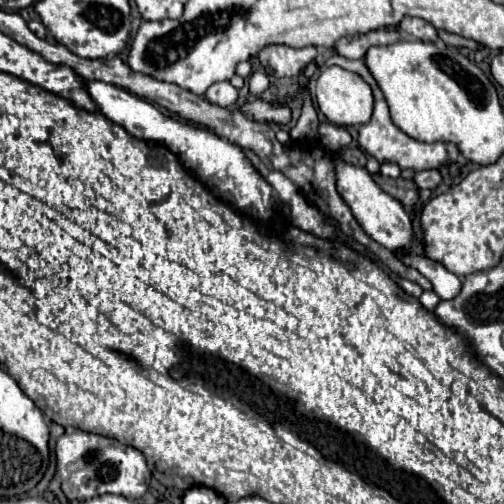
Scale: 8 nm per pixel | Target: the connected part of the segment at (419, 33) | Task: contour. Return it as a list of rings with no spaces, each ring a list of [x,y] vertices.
[[[406,16],[400,22],[400,30],[406,32],[406,34],[410,34],[410,36],[414,36],[414,38],[418,38],[418,40],[436,40],[438,38],[436,28],[430,22],[422,20],[422,18],[410,18],[410,16]]]

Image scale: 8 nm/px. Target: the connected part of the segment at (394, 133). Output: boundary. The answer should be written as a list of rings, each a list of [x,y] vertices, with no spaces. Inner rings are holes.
[[[380,100],[374,104],[374,112],[368,124],[358,126],[358,144],[360,148],[370,154],[372,158],[376,158],[380,164],[384,162],[396,162],[400,168],[412,168],[416,172],[422,170],[430,170],[430,168],[442,168],[448,160],[448,152],[444,148],[442,142],[434,142],[434,144],[426,144],[426,142],[418,142],[410,136],[406,136],[390,118],[388,114],[388,104],[386,100]]]

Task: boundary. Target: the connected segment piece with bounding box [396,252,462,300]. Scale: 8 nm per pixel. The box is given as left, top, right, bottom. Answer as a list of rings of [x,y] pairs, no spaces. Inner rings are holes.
[[[396,252],[396,256],[406,264],[406,266],[412,266],[416,268],[422,276],[426,276],[432,286],[434,286],[434,292],[440,296],[440,300],[452,300],[460,294],[460,288],[462,288],[462,280],[446,270],[440,262],[434,262],[426,256],[408,256],[408,254],[402,254],[402,252]]]

